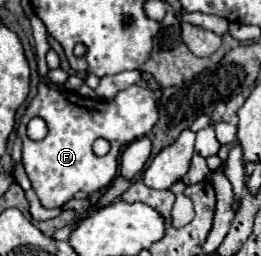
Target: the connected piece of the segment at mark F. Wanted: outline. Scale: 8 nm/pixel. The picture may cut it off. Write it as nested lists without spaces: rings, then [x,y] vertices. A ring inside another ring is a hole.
[[[39,82],[37,96],[29,102],[25,114],[19,120],[17,134],[23,140],[21,162],[37,192],[43,208],[57,208],[69,202],[77,192],[93,194],[111,186],[117,176],[117,160],[121,150],[151,132],[157,124],[157,106],[153,92],[145,84],[133,84],[121,90],[111,102],[83,98],[71,90],[55,90]],[[33,116],[41,116],[47,122],[47,136],[41,142],[33,142],[27,134],[27,122]],[[97,138],[109,140],[111,148],[105,156],[93,154],[93,142]]]

